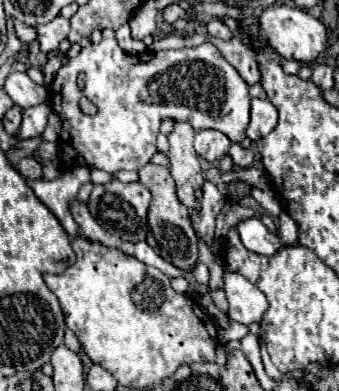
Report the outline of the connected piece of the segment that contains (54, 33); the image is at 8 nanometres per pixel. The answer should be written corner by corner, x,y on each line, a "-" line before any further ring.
55,17
51,23
45,23
45,25
39,25
37,27
37,33
39,33
39,45
41,45
41,51
43,53
49,53
53,49
59,47
61,41
67,39
69,35
69,19
65,17

